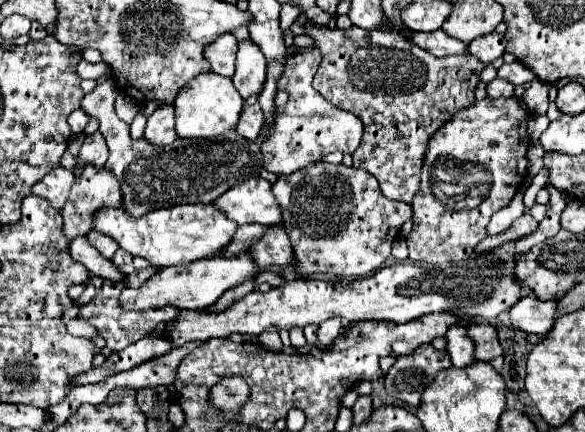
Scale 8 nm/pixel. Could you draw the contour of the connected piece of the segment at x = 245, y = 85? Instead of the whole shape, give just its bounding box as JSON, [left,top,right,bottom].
[233,38,267,98]

